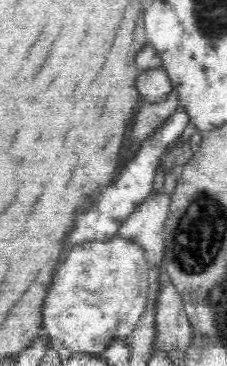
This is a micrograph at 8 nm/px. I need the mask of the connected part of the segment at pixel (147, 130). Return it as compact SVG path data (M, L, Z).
M173 91L155 104L141 101L139 114L137 114L133 130L131 130L131 138L141 142L146 141L179 107L179 97Z

